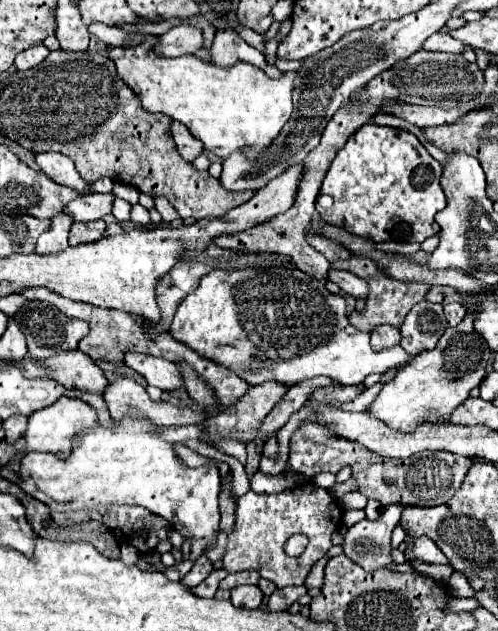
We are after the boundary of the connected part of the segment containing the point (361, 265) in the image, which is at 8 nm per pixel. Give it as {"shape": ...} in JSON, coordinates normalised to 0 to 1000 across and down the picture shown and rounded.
{"shape":[[[709,406],[705,412],[673,412],[673,418],[665,418],[665,425],[685,425],[685,428],[701,428],[709,434],[717,434],[721,441],[737,444],[741,450],[741,466],[737,466],[737,485],[729,494],[717,494],[709,491],[701,498],[701,507],[713,520],[729,523],[729,526],[749,526],[757,517],[765,513],[781,513],[781,517],[793,517],[801,520],[813,507],[813,501],[821,498],[821,491],[853,475],[857,463],[861,463],[861,450],[837,450],[837,447],[797,447],[793,441],[785,441],[769,425],[761,425],[745,409],[717,409]]]}

